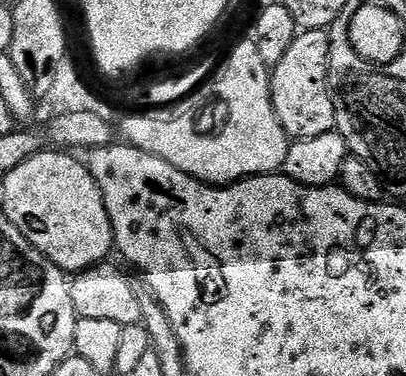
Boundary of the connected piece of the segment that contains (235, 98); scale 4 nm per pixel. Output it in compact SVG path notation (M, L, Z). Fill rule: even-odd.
M243 37L240 43L236 42L232 49L232 57L227 67L223 71L217 69L215 75L206 80L202 85L195 87L194 92L187 98L180 100L170 110L146 110L138 113L127 113L122 117L123 131L121 127L121 135L130 146L141 149L145 153L153 153L157 157L161 157L165 161L169 161L169 165L173 165L177 169L181 169L185 173L189 173L194 179L200 179L203 183L212 185L226 185L229 183L238 183L241 179L247 179L251 175L269 175L278 172L283 166L285 157L287 156L287 148L289 146L289 136L287 131L281 125L281 121L277 117L277 113L273 109L273 101L271 100L271 73L268 64L261 61L261 52L257 50L257 45L249 37Z

